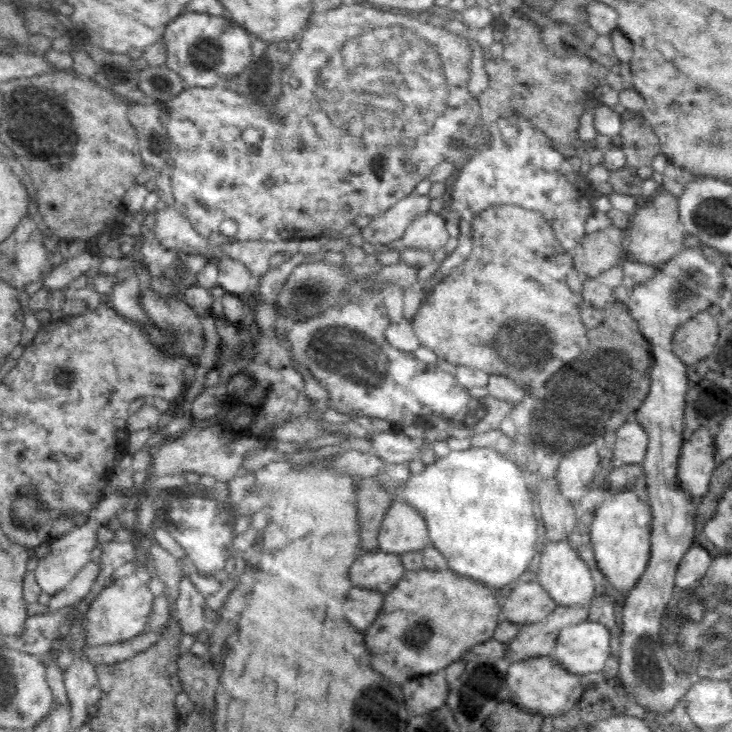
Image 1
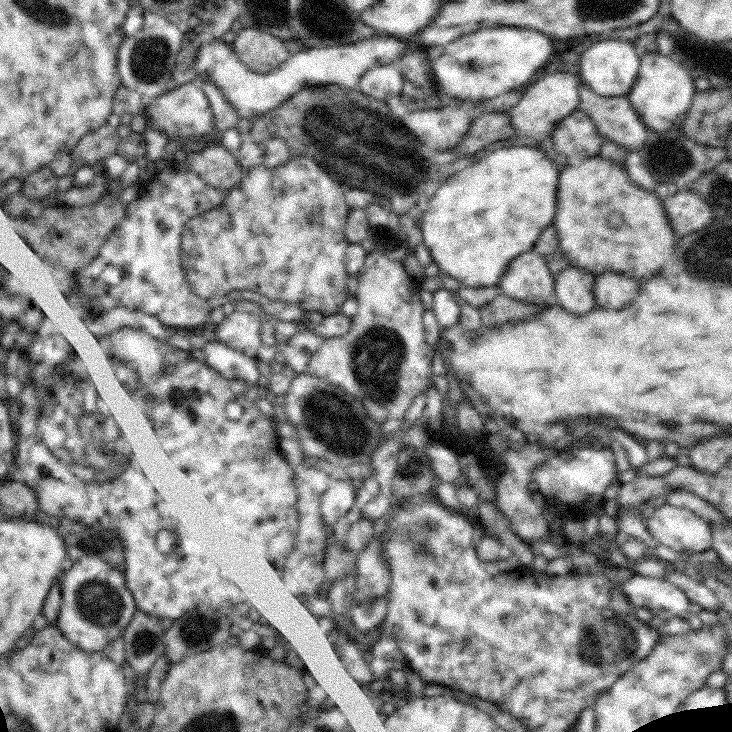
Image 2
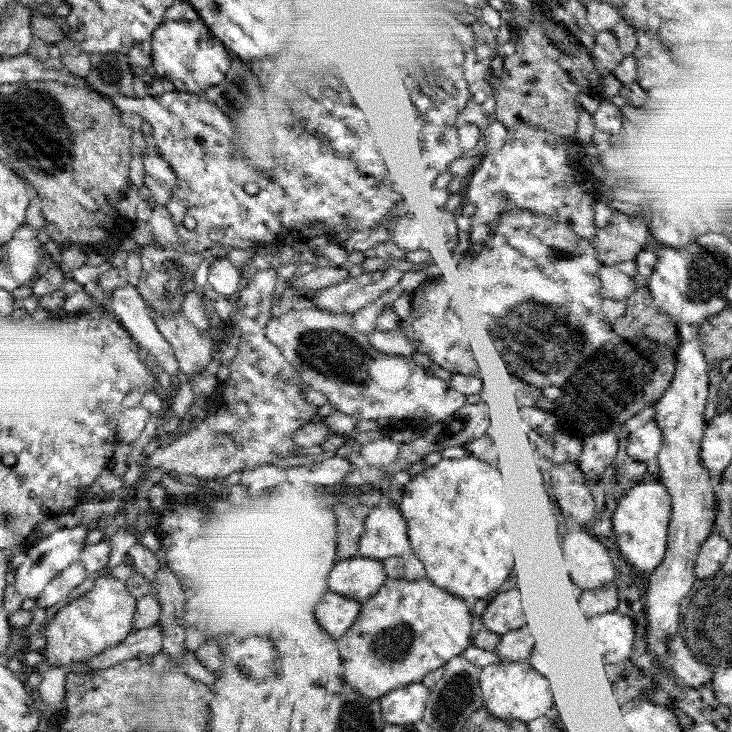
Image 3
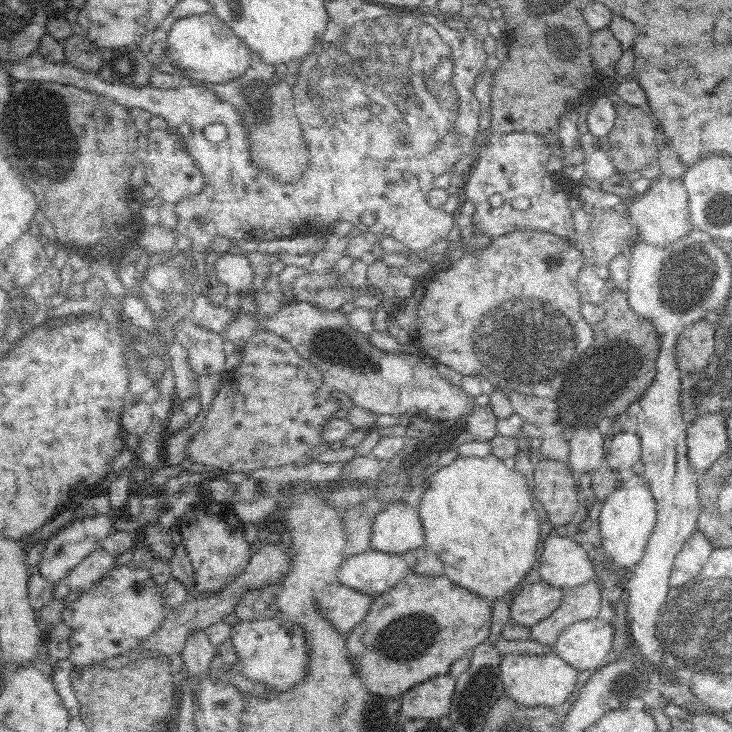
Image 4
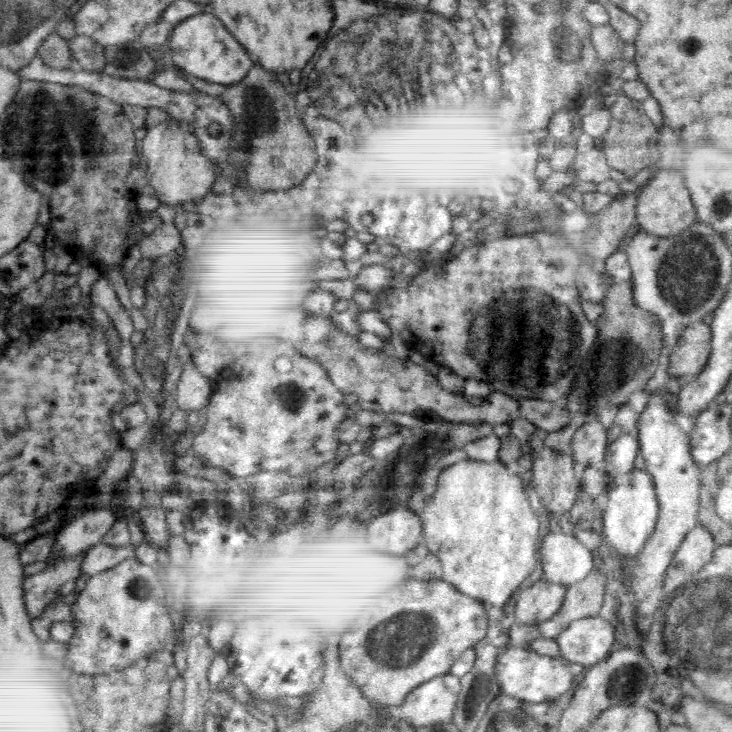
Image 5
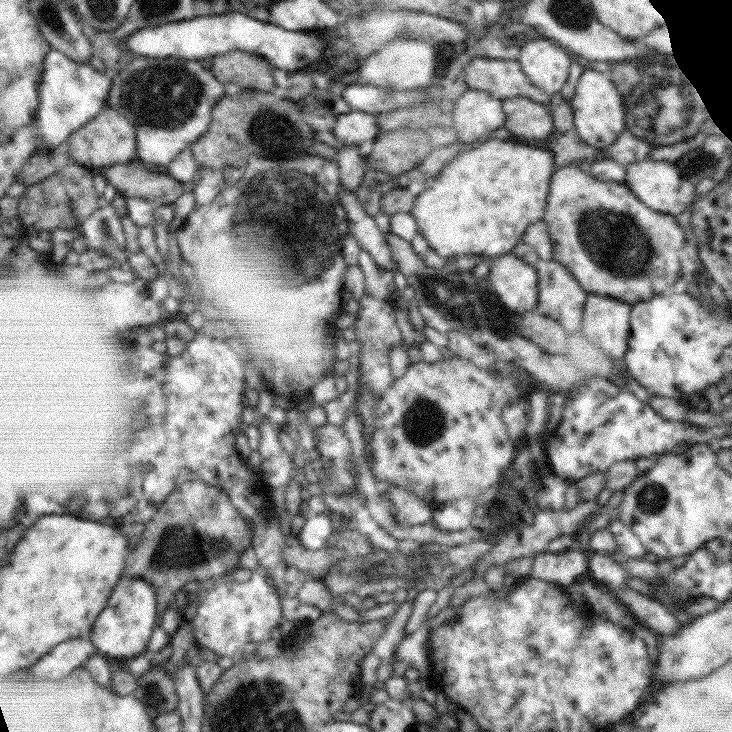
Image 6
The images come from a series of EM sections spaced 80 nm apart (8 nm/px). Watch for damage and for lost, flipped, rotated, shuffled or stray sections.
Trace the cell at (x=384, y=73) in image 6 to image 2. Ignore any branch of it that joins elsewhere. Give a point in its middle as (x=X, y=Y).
(x=480, y=64)

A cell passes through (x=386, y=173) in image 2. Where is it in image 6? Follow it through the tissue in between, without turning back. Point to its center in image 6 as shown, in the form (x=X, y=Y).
(x=248, y=123)

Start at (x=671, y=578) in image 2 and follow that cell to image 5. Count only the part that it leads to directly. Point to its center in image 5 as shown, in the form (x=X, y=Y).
(x=103, y=558)

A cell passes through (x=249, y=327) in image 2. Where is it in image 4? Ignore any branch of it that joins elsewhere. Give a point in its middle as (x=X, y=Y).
(x=379, y=102)

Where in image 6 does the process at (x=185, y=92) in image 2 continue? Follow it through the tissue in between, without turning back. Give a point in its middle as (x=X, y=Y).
(x=108, y=138)

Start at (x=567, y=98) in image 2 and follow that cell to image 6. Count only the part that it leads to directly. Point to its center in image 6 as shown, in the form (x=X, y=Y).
(x=476, y=114)

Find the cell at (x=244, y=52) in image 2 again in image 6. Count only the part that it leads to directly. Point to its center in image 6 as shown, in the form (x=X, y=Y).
(x=235, y=66)

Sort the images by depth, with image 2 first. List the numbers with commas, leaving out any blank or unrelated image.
2, 1, 3, 4, 5, 6

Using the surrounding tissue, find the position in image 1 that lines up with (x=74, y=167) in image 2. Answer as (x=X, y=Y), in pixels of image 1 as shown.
(x=626, y=118)

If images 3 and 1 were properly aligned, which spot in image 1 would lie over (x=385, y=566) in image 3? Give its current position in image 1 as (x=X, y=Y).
(x=403, y=560)

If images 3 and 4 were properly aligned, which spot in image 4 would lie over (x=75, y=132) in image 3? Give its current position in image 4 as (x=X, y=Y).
(x=81, y=130)

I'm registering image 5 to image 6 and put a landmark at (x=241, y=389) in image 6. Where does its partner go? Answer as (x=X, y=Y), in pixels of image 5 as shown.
(x=387, y=241)

